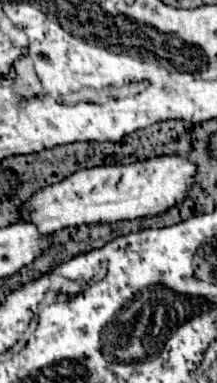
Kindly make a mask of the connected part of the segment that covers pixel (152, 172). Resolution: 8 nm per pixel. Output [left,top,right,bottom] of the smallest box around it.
[24,156,196,234]

